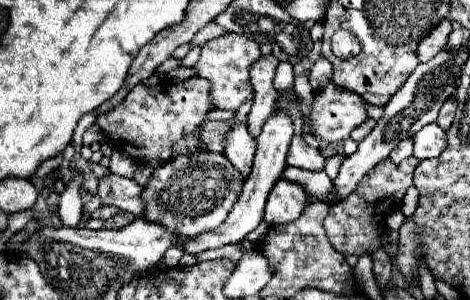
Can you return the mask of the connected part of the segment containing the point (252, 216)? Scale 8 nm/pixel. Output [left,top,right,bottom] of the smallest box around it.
[186,112,294,254]

